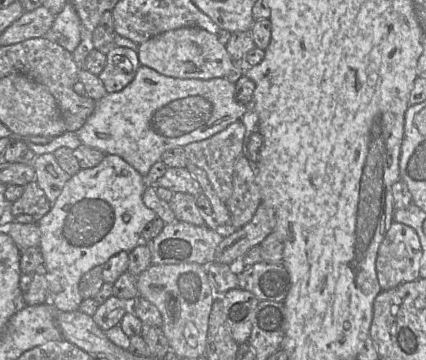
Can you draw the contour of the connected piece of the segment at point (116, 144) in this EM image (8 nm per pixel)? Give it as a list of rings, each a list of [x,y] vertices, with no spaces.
[[[140,65],[134,79],[125,88],[119,92],[107,93],[95,102],[93,113],[76,131],[76,135],[85,146],[95,148],[105,155],[120,156],[145,178],[152,165],[160,161],[165,151],[208,139],[239,121],[249,106],[235,100],[235,84],[226,78],[179,79]]]

